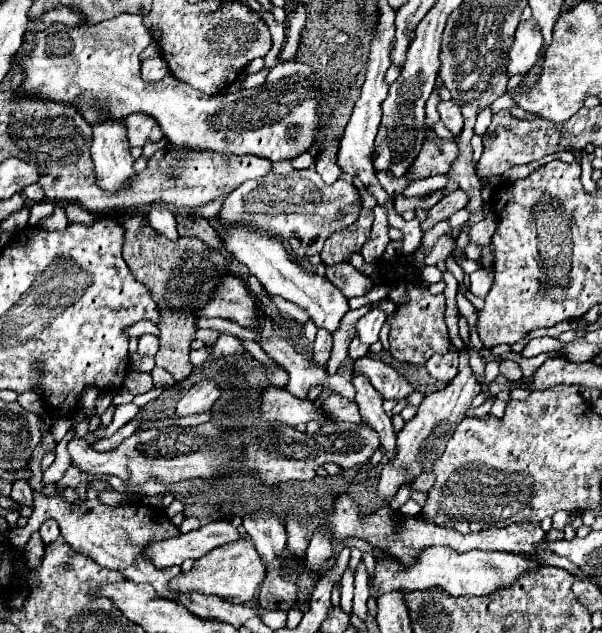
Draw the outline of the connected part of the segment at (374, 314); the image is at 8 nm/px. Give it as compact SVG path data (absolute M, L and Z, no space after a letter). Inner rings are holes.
M371 309L369 313L365 313L357 325L355 325L355 337L361 339L361 343L371 345L375 341L379 341L379 331L383 321L387 319L387 315L381 309Z

